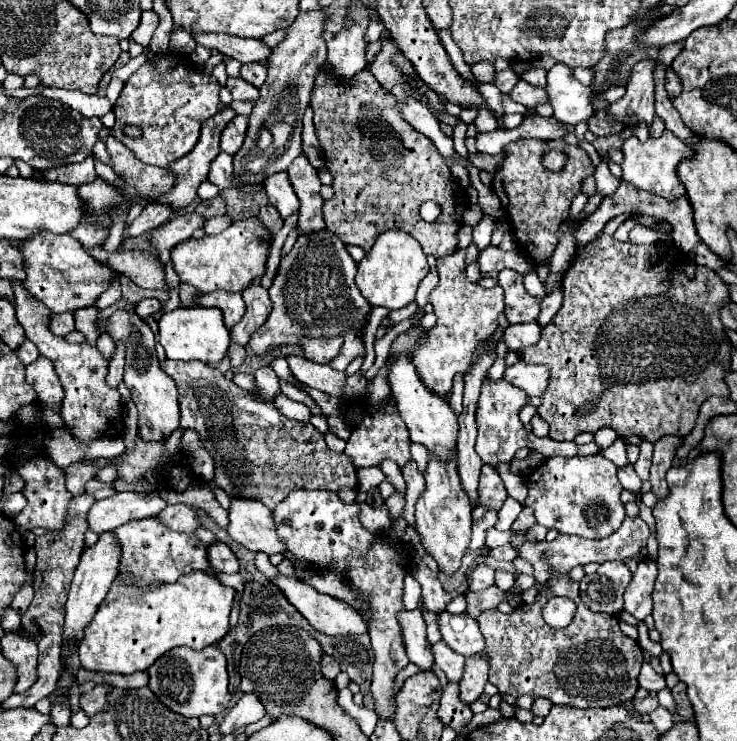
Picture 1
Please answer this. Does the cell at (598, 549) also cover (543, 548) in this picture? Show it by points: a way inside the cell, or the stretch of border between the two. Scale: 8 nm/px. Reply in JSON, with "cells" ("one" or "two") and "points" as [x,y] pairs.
{"cells":"one","points":[[570,550]]}

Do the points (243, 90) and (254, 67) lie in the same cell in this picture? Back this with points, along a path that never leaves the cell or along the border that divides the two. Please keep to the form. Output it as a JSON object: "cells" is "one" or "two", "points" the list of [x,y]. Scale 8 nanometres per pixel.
{"cells":"two","points":[[240,77],[243,78],[243,80],[250,82],[251,84],[253,84],[253,86],[256,86],[259,89]]}

